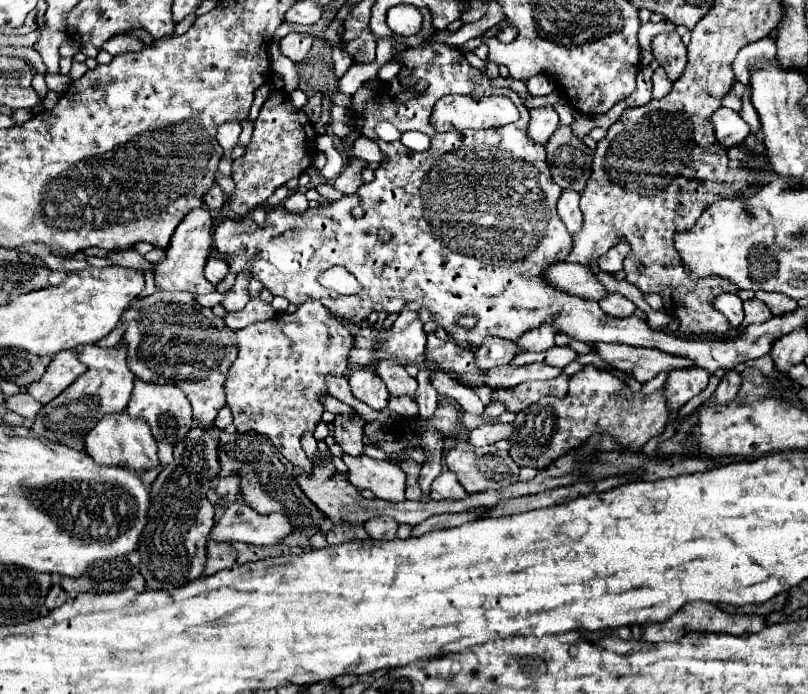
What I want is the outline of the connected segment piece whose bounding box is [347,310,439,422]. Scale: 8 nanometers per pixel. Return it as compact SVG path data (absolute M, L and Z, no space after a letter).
M403 310L399 314L399 318L393 322L393 326L385 332L369 332L369 328L359 328L355 332L355 338L353 338L353 348L347 354L347 362L351 366L357 366L357 368L369 368L369 366L373 368L381 360L389 360L389 358L399 366L415 364L419 368L419 373L416 376L418 388L415 402L419 407L419 420L427 422L427 420L431 420L431 416L435 414L435 410L439 406L437 404L439 396L437 396L437 391L435 391L430 381L435 368L431 364L427 364L423 356L425 356L425 332L423 332L423 324L419 322L419 314L411 312L411 310Z

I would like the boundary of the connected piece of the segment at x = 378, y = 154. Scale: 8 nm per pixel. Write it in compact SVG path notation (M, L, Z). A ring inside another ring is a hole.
M359 136L357 140L355 140L355 144L351 146L351 152L347 154L349 158L351 156L355 156L355 158L363 158L363 160L367 160L367 162L385 162L385 156L383 156L383 152L379 150L379 146L377 146L377 142L373 142L373 140L369 140L369 138L365 138L365 136Z

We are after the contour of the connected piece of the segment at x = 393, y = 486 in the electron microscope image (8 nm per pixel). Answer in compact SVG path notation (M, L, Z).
M349 454L343 456L343 462L349 468L349 482L363 490L371 490L377 498L387 502L403 502L405 500L405 474L393 462L373 460L369 456L353 458Z

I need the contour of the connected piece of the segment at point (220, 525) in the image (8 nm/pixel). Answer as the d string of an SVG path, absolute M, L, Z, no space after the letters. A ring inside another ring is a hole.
M235 502L219 516L213 528L213 540L269 546L281 542L291 532L293 524L281 512L261 516L243 502Z

